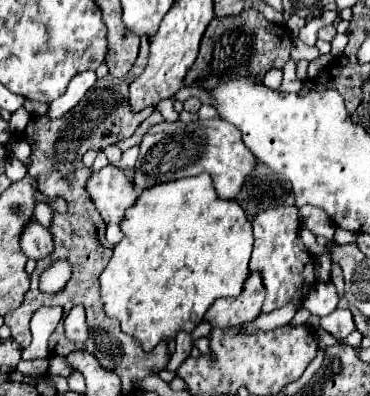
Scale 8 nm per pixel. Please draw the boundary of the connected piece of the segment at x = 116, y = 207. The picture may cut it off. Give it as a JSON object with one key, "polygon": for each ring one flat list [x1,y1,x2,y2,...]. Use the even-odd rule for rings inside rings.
{"polygon":[[106,166,92,174,86,190,90,192,96,210,108,224,120,224,124,220,126,208,134,206,138,192,126,178,126,174,114,166]]}

